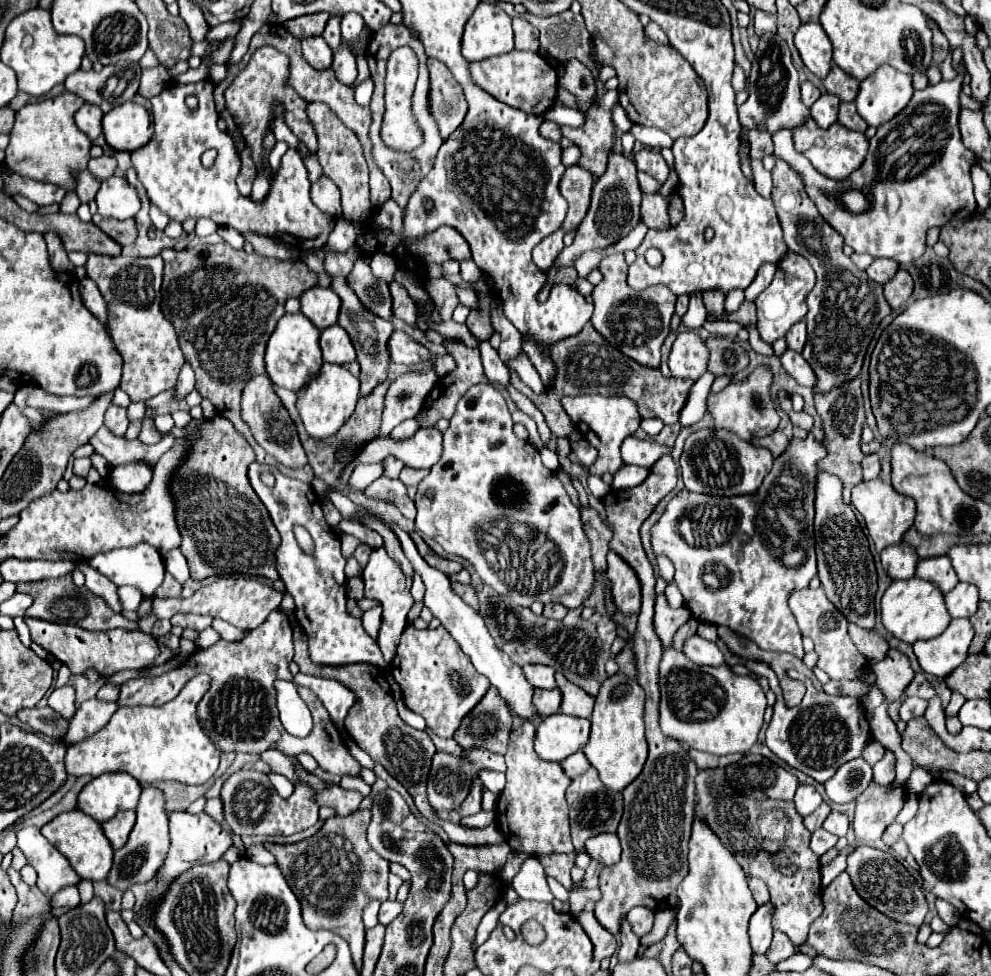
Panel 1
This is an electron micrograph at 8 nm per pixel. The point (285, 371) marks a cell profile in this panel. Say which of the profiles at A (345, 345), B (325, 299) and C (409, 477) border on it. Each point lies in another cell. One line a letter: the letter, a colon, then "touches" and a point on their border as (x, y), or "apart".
A: touches (319, 346)
B: touches (310, 321)
C: apart

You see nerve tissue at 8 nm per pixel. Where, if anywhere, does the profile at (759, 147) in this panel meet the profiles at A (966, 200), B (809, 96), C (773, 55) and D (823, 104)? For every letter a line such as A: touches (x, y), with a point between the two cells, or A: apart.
A: touches (772, 144)
B: apart
C: touches (760, 130)
D: apart

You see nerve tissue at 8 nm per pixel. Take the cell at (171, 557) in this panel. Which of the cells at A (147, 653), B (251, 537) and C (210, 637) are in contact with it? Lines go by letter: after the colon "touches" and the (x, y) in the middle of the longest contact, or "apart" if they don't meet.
A: apart
B: touches (186, 560)
C: apart

